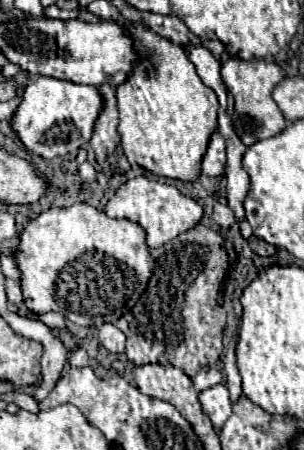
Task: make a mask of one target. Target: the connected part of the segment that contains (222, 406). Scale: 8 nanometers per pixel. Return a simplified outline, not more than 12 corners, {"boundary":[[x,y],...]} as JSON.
{"boundary":[[228,389],[200,391],[198,401],[214,429],[232,415]]}

